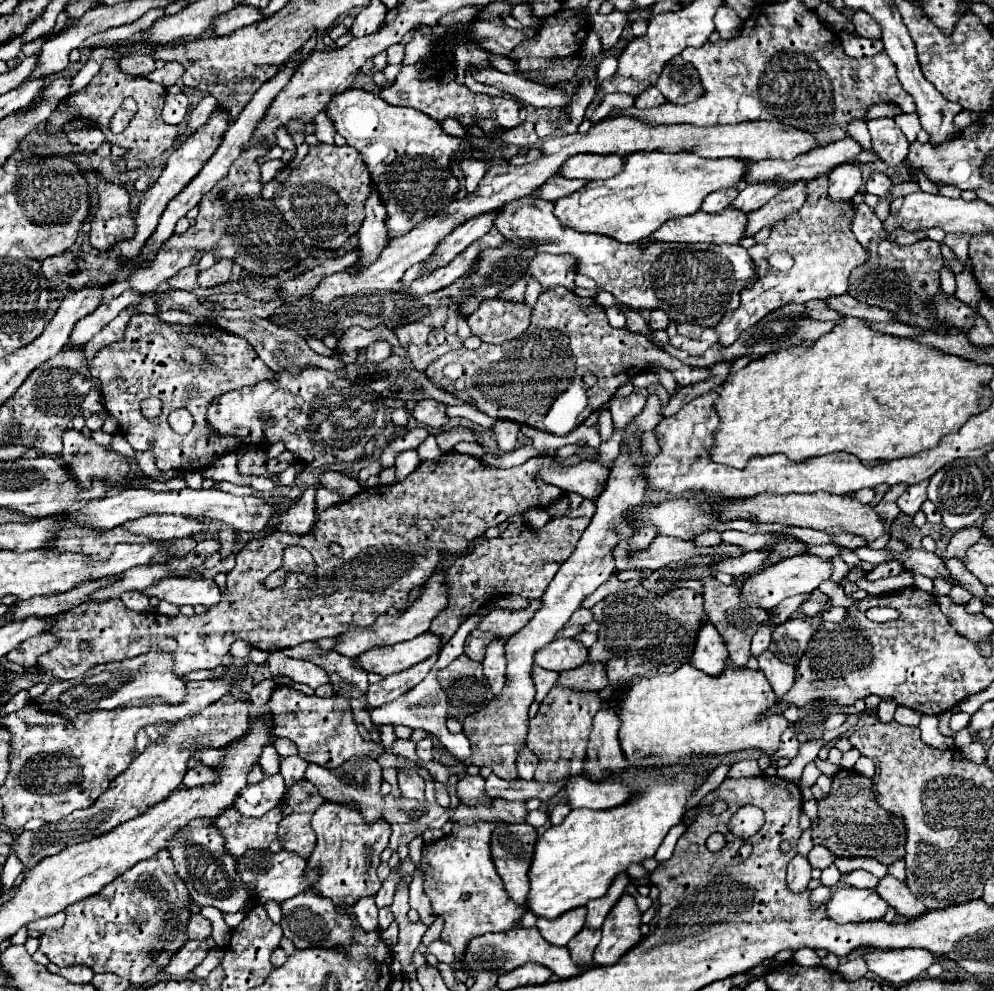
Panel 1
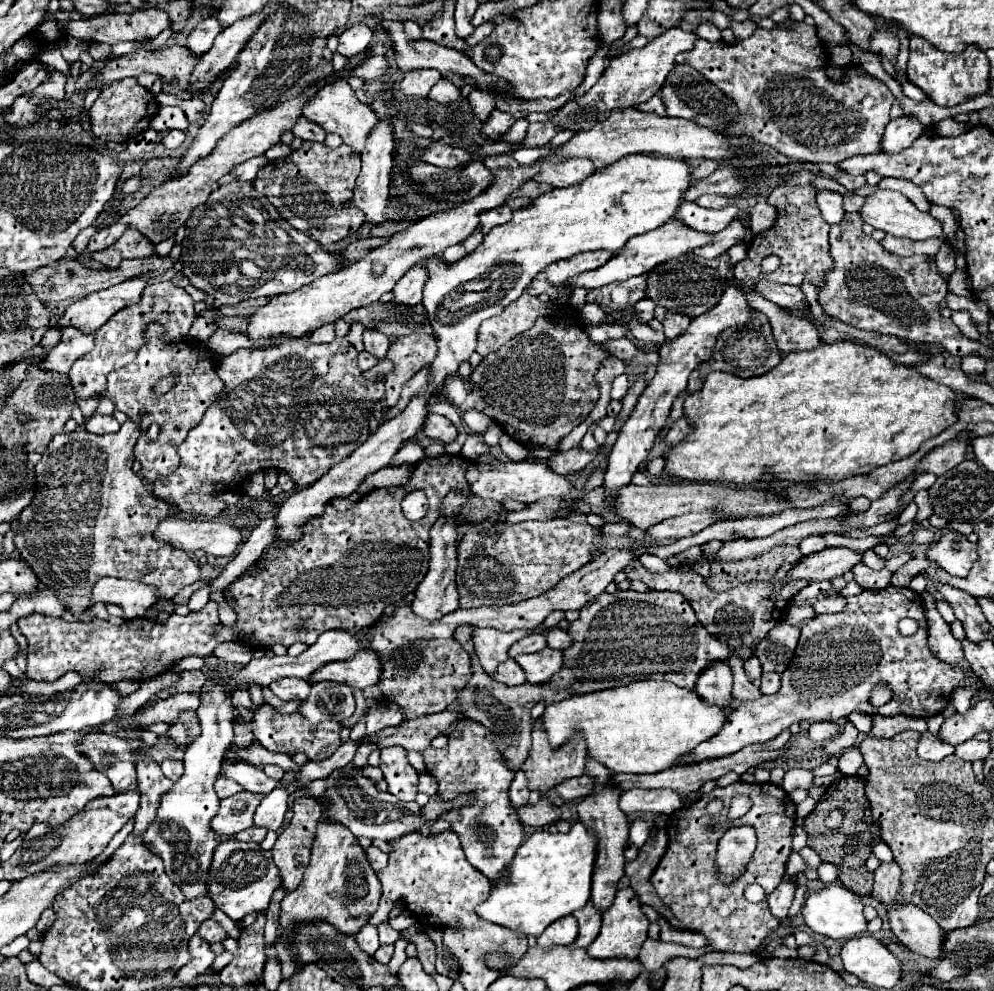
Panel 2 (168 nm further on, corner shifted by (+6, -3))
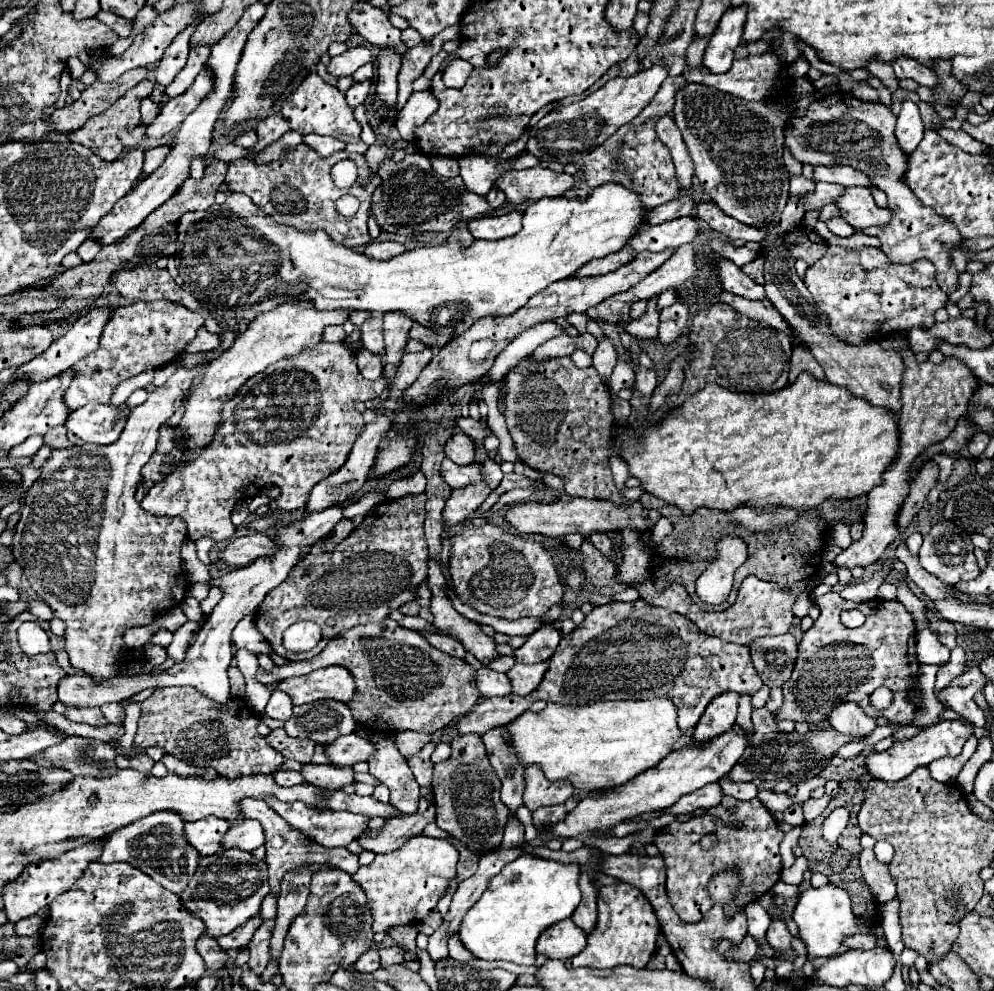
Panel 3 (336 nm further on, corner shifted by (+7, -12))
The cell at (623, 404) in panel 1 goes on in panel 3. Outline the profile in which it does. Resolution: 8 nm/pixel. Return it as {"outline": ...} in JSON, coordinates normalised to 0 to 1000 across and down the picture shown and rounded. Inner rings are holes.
{"outline":[[[648,374],[648,380],[640,380],[640,388],[638,388],[638,393],[644,395],[646,401],[652,401],[652,399],[658,395],[660,388],[662,388],[662,384],[660,384],[660,376],[656,376],[656,374]]]}

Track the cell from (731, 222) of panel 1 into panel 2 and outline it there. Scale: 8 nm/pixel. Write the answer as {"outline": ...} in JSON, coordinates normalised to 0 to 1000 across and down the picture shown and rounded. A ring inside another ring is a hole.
{"outline":[[[673,222],[665,230],[659,230],[657,234],[635,240],[633,246],[629,246],[629,250],[625,250],[625,254],[621,258],[617,258],[609,268],[597,272],[597,274],[587,274],[585,279],[580,279],[580,283],[572,283],[572,293],[578,293],[578,291],[597,293],[597,291],[605,291],[605,289],[615,287],[615,285],[629,285],[637,279],[645,279],[645,276],[657,272],[659,266],[667,266],[667,262],[675,262],[675,260],[681,260],[697,250],[709,248],[713,242],[717,242],[717,236],[701,234],[701,232],[691,230],[689,226],[685,226],[681,222]]]}

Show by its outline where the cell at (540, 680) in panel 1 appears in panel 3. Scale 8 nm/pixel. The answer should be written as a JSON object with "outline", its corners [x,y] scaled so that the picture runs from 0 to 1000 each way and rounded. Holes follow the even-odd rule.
{"outline":[[[487,673],[479,677],[479,693],[487,703],[507,703],[515,699],[515,689],[509,679],[501,679]]]}

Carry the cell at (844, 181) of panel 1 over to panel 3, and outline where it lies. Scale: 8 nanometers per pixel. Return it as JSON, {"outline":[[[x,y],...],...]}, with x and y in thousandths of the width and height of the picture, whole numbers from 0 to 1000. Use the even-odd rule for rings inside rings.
{"outline":[[[837,219],[835,223],[831,223],[831,227],[839,237],[845,237],[845,239],[855,239],[857,235],[861,235],[861,231],[857,231],[857,227],[847,223],[845,219]]]}

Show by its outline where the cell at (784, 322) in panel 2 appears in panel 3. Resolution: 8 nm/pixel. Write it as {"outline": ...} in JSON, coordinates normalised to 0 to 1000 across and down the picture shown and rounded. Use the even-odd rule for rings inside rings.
{"outline":[[[799,348],[797,350],[797,360],[795,360],[795,384],[799,384],[803,380],[803,376],[813,374],[819,380],[829,382],[829,374],[823,368],[823,364],[819,362],[819,358],[815,356],[815,352],[811,348]]]}

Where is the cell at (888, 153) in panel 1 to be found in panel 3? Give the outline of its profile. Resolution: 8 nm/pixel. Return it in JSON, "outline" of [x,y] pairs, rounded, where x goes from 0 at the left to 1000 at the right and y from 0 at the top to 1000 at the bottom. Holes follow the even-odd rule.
{"outline":[[[909,100],[907,104],[907,112],[903,116],[903,124],[901,124],[901,142],[905,146],[905,150],[909,154],[918,154],[924,144],[928,142],[928,134],[930,134],[930,124],[926,120],[926,114],[922,110],[922,104],[915,100]]]}

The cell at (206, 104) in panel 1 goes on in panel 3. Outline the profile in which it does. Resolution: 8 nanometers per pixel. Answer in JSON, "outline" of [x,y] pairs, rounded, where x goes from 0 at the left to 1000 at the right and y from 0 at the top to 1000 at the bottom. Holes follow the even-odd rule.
{"outline":[[[159,146],[159,148],[153,148],[145,154],[145,179],[151,177],[157,169],[161,169],[165,164],[171,150],[173,150],[173,146]]]}

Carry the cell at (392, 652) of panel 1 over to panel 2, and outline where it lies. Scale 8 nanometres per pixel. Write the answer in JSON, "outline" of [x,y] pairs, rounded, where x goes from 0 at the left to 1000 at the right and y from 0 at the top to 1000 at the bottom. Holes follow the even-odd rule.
{"outline":[[[359,658],[355,666],[339,666],[335,670],[327,670],[327,674],[321,674],[311,682],[311,690],[319,688],[341,688],[351,690],[355,696],[367,696],[369,692],[375,692],[381,688],[383,682],[383,668],[375,658]]]}

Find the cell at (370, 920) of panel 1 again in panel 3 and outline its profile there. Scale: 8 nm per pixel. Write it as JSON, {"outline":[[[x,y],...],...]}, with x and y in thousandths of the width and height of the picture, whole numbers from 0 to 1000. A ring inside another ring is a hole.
{"outline":[[[370,958],[368,962],[364,962],[364,966],[358,970],[358,978],[364,982],[374,982],[382,976],[382,964],[378,958]]]}

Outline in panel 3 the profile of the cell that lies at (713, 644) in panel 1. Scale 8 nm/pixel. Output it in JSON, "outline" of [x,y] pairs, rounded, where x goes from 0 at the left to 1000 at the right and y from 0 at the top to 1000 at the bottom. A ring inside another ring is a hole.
{"outline":[[[738,697],[724,699],[722,703],[718,703],[700,732],[698,746],[712,748],[712,744],[720,744],[720,740],[728,740],[732,732],[738,732],[740,715],[742,715],[742,701]]]}

